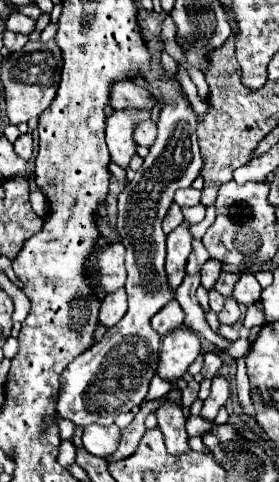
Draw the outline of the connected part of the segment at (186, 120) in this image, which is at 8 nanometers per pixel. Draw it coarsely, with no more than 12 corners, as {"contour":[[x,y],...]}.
{"contour":[[160,70],[158,136],[118,196],[128,312],[60,376],[56,410],[144,402],[174,300],[162,218],[200,174],[194,110]]}

